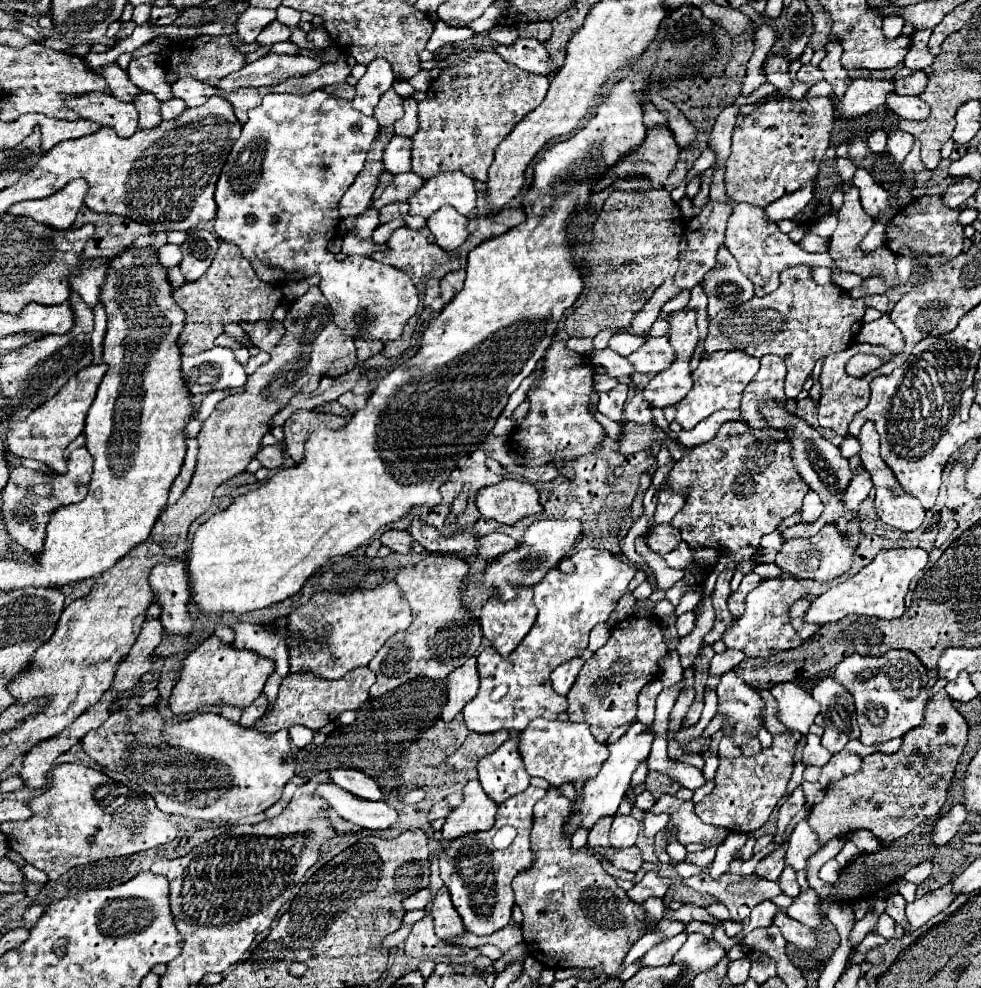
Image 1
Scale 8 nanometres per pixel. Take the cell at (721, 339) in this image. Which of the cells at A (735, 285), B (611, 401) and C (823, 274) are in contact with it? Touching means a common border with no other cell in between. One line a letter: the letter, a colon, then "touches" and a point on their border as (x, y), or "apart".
A: touches (732, 307)
B: apart
C: touches (816, 282)

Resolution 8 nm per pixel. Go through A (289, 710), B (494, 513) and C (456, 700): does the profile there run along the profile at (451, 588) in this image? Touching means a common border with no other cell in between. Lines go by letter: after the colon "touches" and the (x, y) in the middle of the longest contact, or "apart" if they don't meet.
A: touches (375, 679)
B: apart
C: touches (459, 665)

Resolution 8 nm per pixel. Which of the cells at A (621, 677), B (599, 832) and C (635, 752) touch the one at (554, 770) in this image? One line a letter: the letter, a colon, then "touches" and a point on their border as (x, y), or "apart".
A: touches (589, 730)
B: apart
C: touches (601, 763)

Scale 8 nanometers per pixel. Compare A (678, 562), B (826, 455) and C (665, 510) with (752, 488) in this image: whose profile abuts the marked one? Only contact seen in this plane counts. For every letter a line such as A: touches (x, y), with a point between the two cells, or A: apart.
A: touches (687, 543)
B: touches (790, 454)
C: touches (679, 494)

